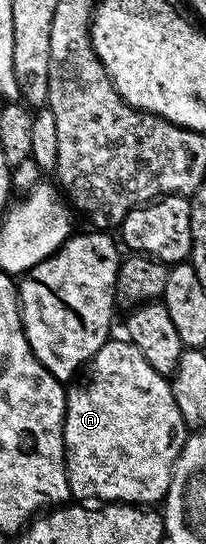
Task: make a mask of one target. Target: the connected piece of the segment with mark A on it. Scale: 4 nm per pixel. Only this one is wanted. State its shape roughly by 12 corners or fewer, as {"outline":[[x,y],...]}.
{"outline":[[114,337],[67,390],[78,501],[158,505],[188,428]]}

